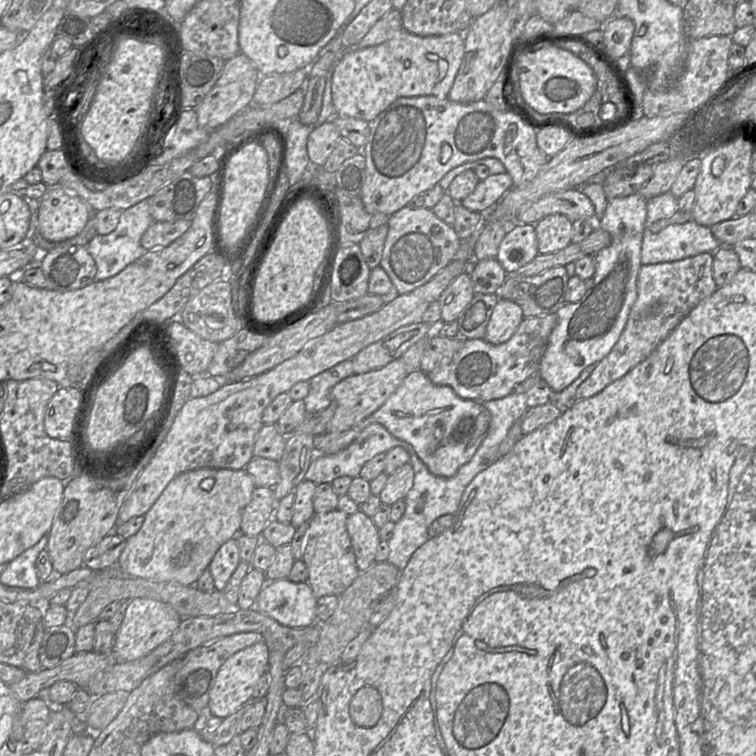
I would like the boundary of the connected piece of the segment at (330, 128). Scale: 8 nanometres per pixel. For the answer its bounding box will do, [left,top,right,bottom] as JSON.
[307,120,340,166]

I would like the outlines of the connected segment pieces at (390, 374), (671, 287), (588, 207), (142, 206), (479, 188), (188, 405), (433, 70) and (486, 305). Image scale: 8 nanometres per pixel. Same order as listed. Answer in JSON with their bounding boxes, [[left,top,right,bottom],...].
[[325,357,408,433],[574,253,718,401],[515,188,596,224],[87,199,155,281],[460,173,513,213],[116,259,467,526],[332,29,463,122],[456,294,498,339]]

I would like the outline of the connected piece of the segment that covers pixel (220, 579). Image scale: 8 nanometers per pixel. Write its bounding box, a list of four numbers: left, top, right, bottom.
[208,538,240,590]

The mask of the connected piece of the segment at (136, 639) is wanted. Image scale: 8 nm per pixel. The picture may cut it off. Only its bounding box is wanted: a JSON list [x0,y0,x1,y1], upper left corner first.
[114,598,181,662]

